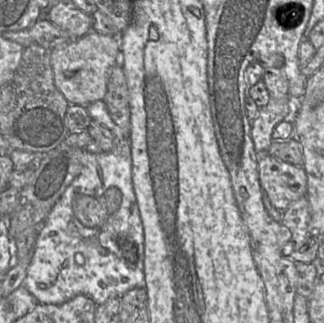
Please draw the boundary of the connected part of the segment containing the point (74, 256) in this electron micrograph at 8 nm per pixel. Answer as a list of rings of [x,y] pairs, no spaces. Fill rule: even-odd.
[[[99,100],[88,104],[86,106],[86,110],[88,111],[92,120],[97,121],[113,133],[114,137],[116,138],[117,144],[116,147],[110,152],[102,151],[99,153],[92,153],[86,149],[82,149],[82,153],[79,159],[79,172],[74,177],[71,184],[66,188],[59,200],[52,207],[45,220],[39,227],[32,259],[28,266],[23,285],[36,298],[38,303],[41,304],[62,304],[72,299],[73,297],[82,294],[91,298],[96,305],[99,305],[111,298],[121,298],[124,293],[133,288],[145,288],[144,230],[132,184],[132,163],[129,140],[122,134],[121,129],[111,119],[104,100]]]

